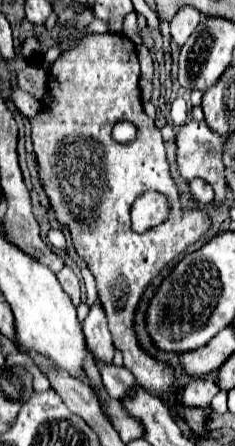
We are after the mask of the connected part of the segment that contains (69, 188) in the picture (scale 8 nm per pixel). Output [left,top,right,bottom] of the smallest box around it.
[30,33,212,429]

